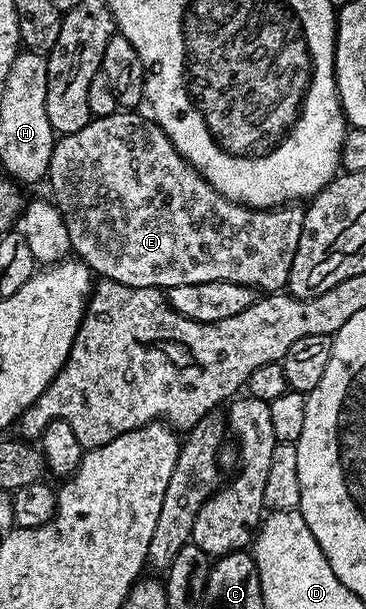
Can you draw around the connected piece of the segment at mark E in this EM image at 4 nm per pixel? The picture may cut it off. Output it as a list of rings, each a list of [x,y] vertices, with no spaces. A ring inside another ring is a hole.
[[[117,112],[110,116],[93,118],[86,128],[78,128],[78,132],[66,134],[56,139],[56,146],[50,156],[50,168],[46,179],[52,185],[51,201],[55,202],[60,213],[64,215],[64,223],[70,232],[72,254],[84,262],[93,275],[109,278],[118,284],[126,284],[130,288],[167,288],[178,284],[206,284],[207,282],[233,282],[243,286],[251,286],[260,292],[280,292],[287,287],[290,276],[290,264],[294,264],[294,252],[298,252],[298,240],[302,240],[302,224],[304,210],[296,204],[285,204],[271,208],[245,206],[225,194],[220,194],[200,175],[193,166],[174,148],[174,144],[166,136],[166,132],[151,117],[136,114],[140,112]]]

